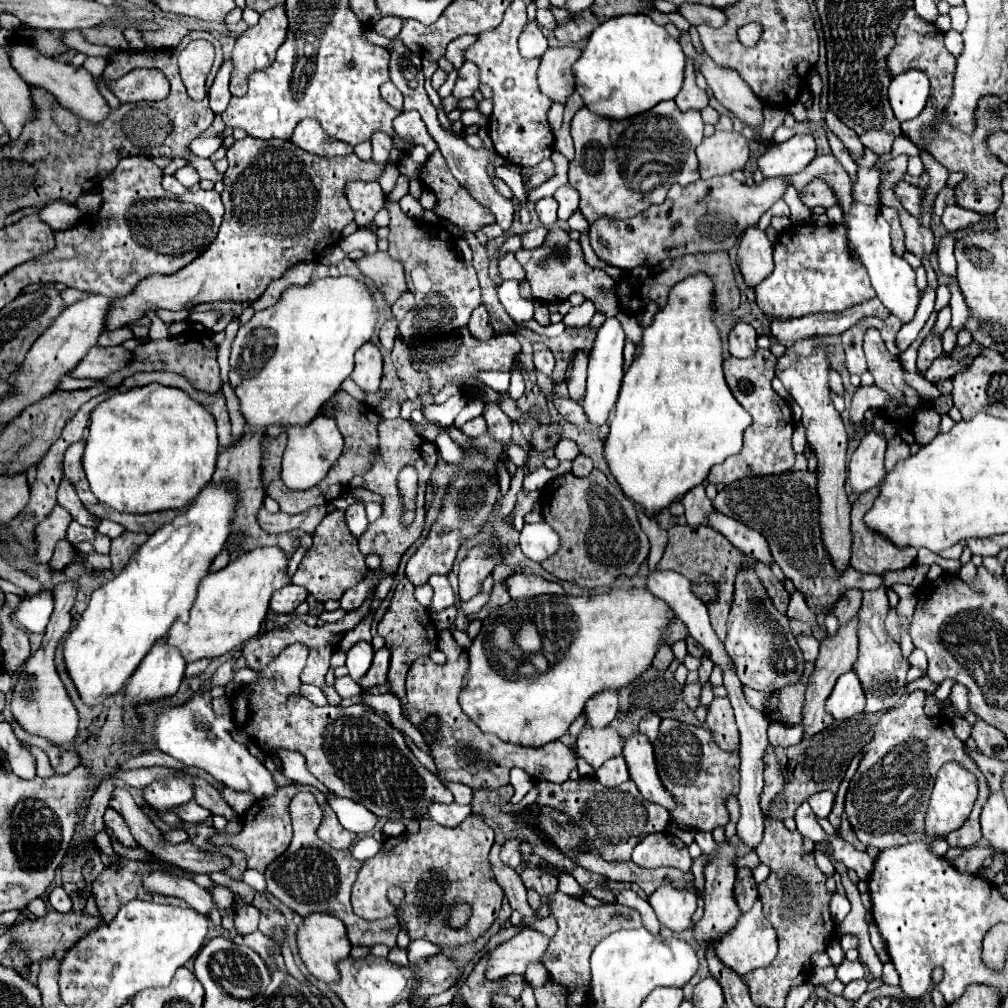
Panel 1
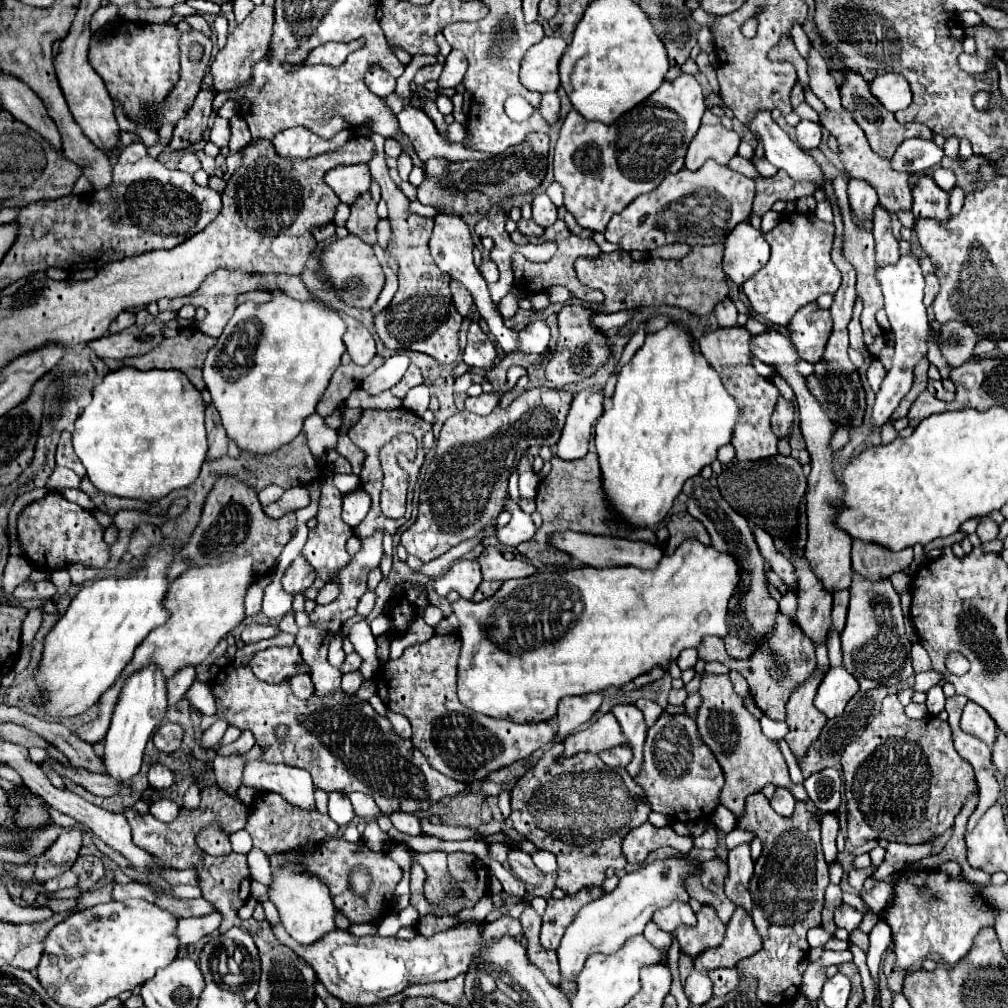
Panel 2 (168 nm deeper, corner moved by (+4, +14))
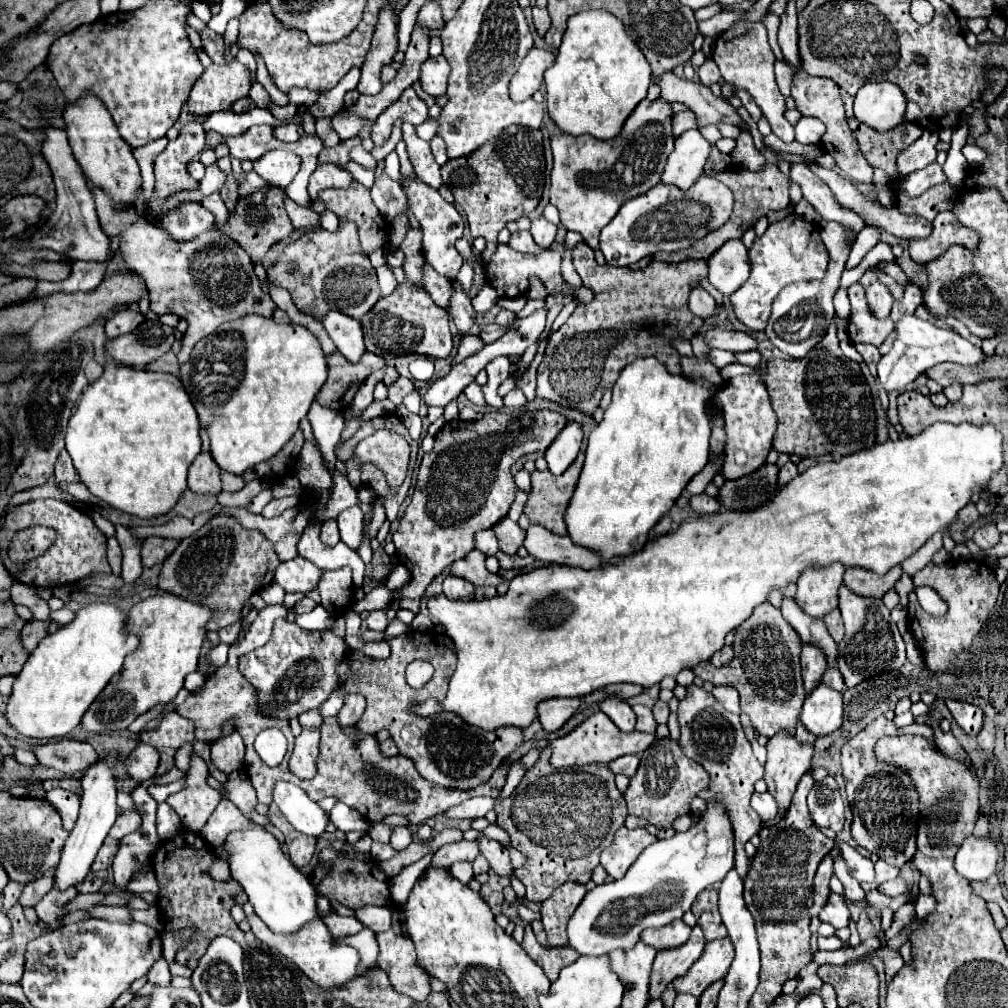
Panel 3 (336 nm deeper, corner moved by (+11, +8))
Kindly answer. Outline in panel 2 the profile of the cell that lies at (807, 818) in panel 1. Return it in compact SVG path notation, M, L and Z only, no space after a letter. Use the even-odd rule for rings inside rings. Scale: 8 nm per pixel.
M776 788L774 796L770 798L770 804L772 804L772 808L774 808L780 816L790 816L792 810L794 810L796 798L792 796L790 790L786 790L786 788Z

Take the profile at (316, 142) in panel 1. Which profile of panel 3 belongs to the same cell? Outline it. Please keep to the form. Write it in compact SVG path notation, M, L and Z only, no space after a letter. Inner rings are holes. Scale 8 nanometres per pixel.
M273 150L253 162L253 170L275 186L287 186L301 168L301 158L289 150Z

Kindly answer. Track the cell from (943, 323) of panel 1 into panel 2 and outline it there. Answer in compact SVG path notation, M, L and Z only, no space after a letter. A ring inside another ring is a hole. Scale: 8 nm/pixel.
M932 341L928 343L928 347L927 358L930 364L933 364L939 369L942 380L944 380L944 378L948 378L951 368L949 363L942 356L939 347Z

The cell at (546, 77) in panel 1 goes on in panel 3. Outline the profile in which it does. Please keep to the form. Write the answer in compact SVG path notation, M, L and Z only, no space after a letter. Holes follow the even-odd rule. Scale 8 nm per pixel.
M531 48L529 54L525 56L525 60L521 62L519 70L511 78L511 84L509 84L511 100L523 102L523 100L531 98L541 88L543 72L549 66L553 66L553 62L555 62L553 52L541 50L541 48Z

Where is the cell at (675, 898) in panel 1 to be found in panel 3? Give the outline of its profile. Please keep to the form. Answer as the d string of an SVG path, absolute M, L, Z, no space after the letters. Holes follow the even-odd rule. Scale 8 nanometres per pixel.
M673 920L673 924L667 924L665 928L647 928L641 932L641 940L655 950L665 950L665 948L677 948L689 940L691 926L687 926L683 920Z

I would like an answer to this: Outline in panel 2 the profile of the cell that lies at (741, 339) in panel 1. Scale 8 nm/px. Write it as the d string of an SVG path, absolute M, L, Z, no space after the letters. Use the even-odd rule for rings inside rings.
M730 298L720 300L720 302L714 306L714 312L716 312L718 324L720 324L722 328L732 328L732 326L736 326L738 310L736 310L736 306L732 304L732 300L730 300Z

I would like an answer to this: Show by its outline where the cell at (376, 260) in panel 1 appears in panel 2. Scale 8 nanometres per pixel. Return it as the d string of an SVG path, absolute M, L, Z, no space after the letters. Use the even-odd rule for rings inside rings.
M346 236L346 238L338 238L334 242L330 242L322 254L320 254L320 278L328 280L334 288L336 294L352 308L360 308L360 310L368 310L376 300L378 294L384 288L384 272L382 266L378 264L372 246L364 244L358 236Z

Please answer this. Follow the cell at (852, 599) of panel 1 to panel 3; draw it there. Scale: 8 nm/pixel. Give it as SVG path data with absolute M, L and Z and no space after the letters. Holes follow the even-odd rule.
M837 608L831 610L831 612L823 618L823 622L825 622L825 626L827 626L831 638L833 638L835 642L841 642L841 638L843 638L843 620L841 620L841 612L839 612Z

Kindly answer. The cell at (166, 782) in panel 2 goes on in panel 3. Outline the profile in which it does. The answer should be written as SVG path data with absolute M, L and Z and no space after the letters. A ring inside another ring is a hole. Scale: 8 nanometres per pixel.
M139 744L133 754L125 760L125 770L127 774L137 780L137 782L145 782L149 778L155 776L157 772L157 764L159 764L159 754L155 748L151 748L149 744Z

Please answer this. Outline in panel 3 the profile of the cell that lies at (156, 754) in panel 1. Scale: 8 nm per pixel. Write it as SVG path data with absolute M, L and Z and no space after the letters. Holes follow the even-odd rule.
M59 740L33 746L33 754L37 756L39 764L61 770L65 774L83 772L93 762L97 762L97 752L87 742L77 740Z

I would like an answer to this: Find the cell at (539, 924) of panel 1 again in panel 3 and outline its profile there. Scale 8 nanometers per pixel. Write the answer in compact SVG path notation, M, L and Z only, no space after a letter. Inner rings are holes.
M525 926L525 938L523 938L521 946L535 960L535 964L539 964L543 968L545 976L551 982L557 980L561 968L565 968L567 964L571 964L571 962L575 962L579 958L579 954L575 950L571 950L571 948L559 948L559 952L553 952L549 948L543 948L537 942L531 926Z

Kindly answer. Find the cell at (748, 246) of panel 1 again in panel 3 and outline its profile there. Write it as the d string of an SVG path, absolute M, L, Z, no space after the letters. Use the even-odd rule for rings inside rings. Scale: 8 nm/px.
M741 240L725 242L709 258L709 282L725 296L731 296L751 274L749 250Z

